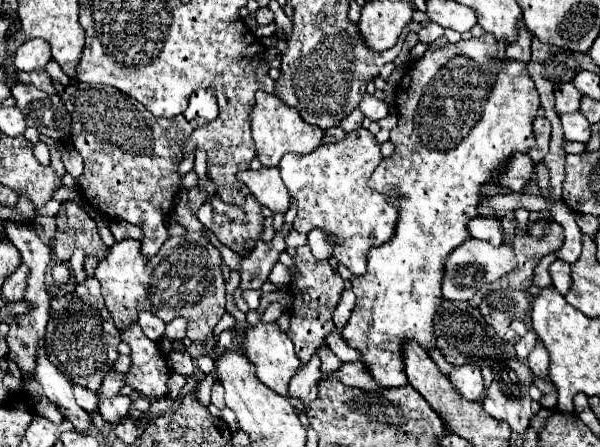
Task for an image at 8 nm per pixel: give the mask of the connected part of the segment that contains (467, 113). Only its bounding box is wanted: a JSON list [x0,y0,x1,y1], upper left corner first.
[342,34,540,388]

